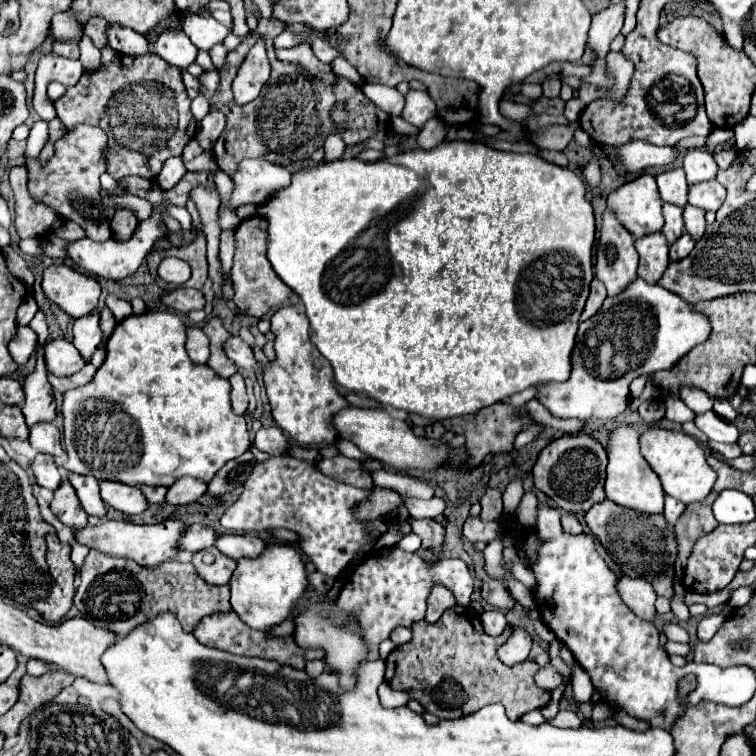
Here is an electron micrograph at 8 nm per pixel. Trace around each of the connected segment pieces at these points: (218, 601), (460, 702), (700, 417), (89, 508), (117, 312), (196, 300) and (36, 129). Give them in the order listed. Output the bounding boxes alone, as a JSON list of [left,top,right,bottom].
[[74,548,230,636],[386,606,550,720],[694,412,738,444],[70,474,108,518],[106,296,134,322],[162,288,206,312],[24,120,48,158]]

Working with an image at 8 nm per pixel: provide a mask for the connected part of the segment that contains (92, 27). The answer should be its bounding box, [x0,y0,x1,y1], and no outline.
[84,18,108,50]

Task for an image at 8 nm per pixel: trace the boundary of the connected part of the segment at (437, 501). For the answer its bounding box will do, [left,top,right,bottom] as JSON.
[406,498,446,518]

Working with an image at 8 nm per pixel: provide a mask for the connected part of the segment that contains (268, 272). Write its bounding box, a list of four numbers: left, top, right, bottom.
[230,216,300,318]

